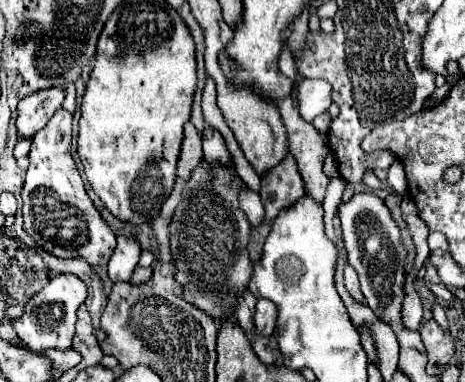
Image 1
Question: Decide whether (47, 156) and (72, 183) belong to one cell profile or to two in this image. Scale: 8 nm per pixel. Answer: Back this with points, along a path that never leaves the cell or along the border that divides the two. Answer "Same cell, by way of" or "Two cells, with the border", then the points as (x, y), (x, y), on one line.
Same cell, by way of (62, 165)

